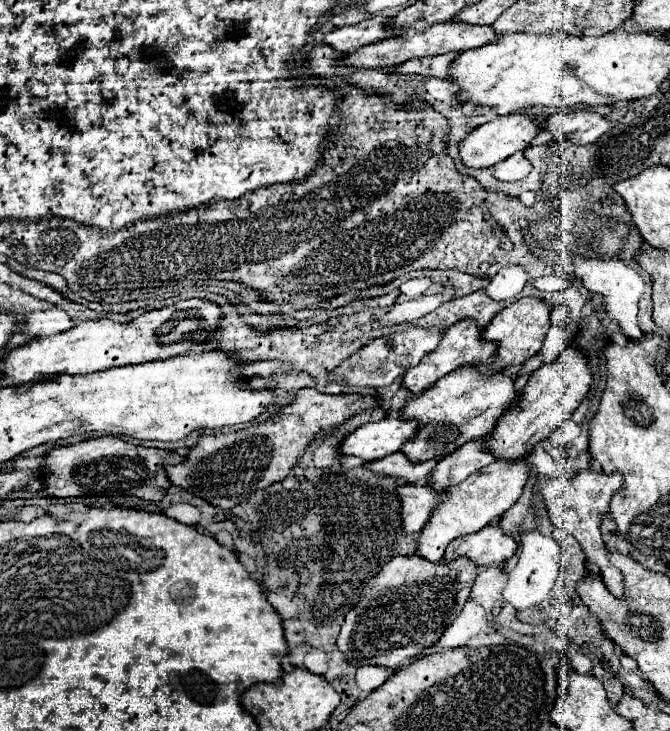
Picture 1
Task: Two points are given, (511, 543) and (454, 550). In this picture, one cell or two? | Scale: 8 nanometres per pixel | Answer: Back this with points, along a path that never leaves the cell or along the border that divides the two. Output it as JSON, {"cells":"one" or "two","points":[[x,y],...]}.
{"cells":"one","points":[[482,545]]}

